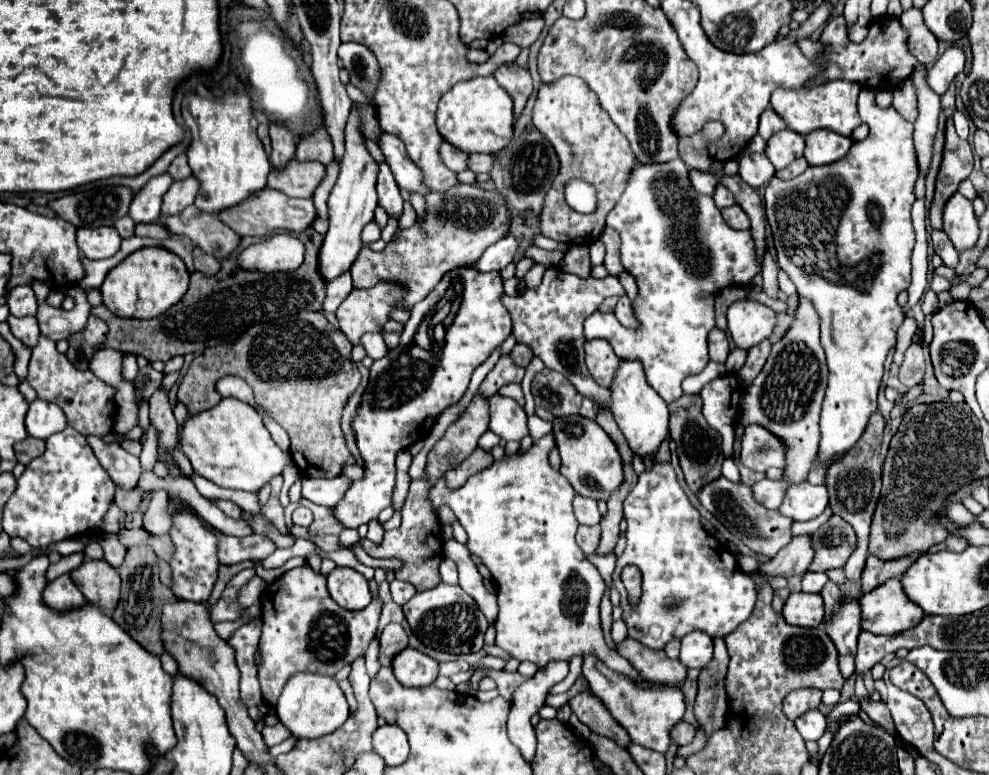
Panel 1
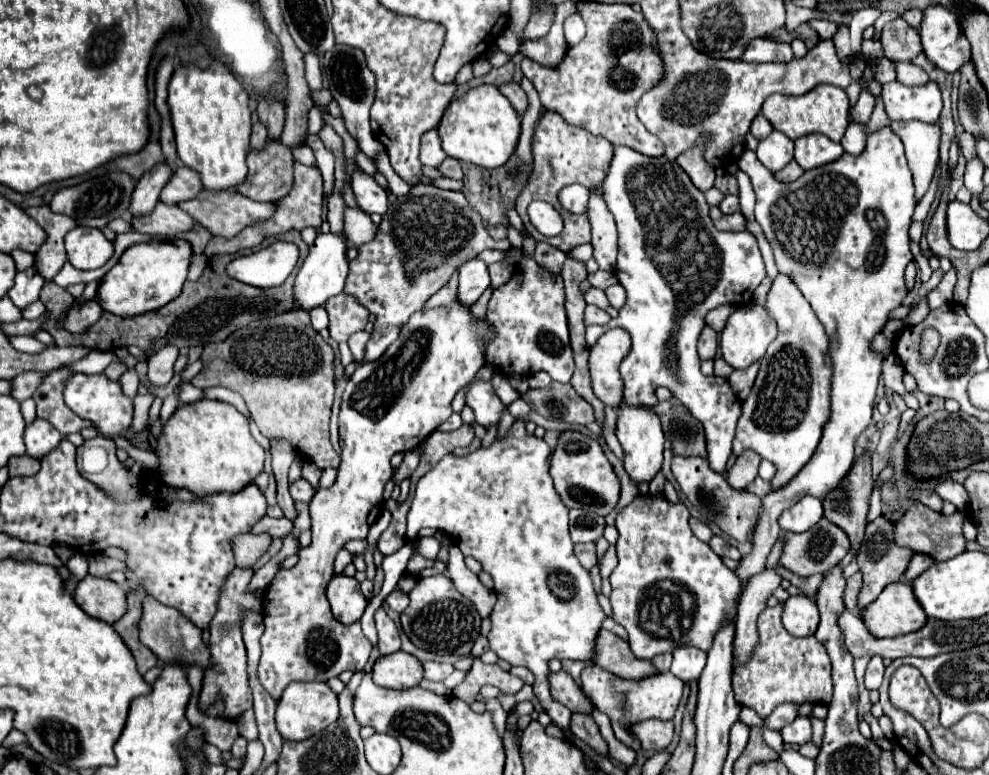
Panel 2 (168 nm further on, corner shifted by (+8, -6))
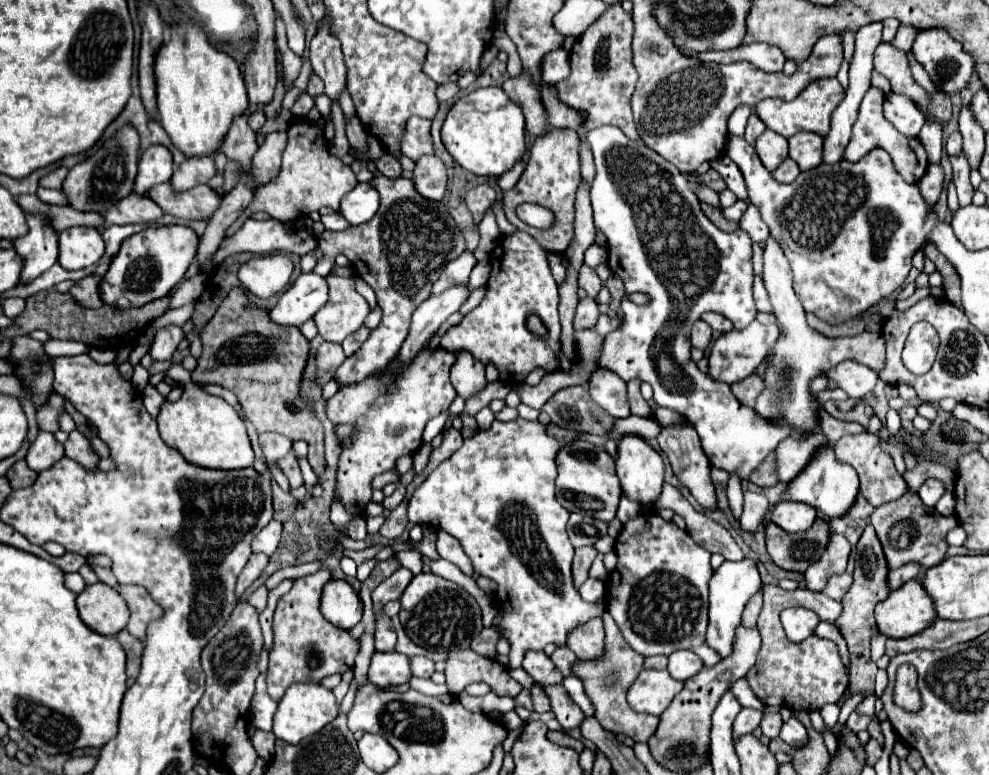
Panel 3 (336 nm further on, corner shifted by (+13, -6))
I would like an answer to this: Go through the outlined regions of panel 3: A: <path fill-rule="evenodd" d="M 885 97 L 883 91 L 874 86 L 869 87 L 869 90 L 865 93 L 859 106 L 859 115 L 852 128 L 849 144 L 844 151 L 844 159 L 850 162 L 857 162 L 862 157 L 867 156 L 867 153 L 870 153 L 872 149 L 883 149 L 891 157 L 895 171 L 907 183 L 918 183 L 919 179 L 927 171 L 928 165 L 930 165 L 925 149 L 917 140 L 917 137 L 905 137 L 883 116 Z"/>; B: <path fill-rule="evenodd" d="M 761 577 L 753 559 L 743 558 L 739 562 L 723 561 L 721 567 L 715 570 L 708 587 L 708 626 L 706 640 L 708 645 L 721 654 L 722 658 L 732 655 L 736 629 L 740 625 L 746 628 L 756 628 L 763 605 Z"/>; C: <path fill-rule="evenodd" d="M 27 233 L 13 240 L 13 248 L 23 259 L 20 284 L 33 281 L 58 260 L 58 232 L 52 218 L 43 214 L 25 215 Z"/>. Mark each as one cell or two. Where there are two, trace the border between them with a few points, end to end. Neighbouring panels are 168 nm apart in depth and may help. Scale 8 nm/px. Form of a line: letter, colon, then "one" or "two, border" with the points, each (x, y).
A: one
B: two, border (760, 590), (744, 606), (741, 616), (742, 623)
C: one

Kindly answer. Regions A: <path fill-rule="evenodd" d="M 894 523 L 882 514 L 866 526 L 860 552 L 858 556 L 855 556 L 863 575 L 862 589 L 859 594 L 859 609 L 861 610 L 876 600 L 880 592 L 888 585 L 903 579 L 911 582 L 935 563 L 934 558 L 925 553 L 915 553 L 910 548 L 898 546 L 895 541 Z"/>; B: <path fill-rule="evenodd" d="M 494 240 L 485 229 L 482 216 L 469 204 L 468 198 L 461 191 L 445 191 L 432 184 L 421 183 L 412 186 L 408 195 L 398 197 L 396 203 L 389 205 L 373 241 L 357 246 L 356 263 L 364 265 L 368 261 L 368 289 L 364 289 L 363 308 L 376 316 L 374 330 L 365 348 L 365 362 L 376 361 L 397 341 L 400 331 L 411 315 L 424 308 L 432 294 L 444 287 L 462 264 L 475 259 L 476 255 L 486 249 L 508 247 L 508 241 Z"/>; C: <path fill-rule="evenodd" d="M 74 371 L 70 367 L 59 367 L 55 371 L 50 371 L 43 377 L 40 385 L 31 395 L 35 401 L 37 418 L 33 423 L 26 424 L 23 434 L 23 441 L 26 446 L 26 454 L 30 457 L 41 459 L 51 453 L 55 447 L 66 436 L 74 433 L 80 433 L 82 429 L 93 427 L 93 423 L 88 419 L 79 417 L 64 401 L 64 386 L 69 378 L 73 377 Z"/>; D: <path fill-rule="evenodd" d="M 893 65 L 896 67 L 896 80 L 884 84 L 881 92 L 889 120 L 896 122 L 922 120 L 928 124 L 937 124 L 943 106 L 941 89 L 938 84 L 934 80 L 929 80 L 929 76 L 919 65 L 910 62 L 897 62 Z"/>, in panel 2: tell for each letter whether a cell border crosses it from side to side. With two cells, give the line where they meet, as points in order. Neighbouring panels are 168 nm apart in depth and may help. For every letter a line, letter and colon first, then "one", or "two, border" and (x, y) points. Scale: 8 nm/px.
A: two, border (915, 553), (903, 572), (904, 578)
B: one
C: two, border (37, 418), (47, 420), (64, 437)
D: two, border (928, 79), (925, 83), (912, 86), (896, 80)

